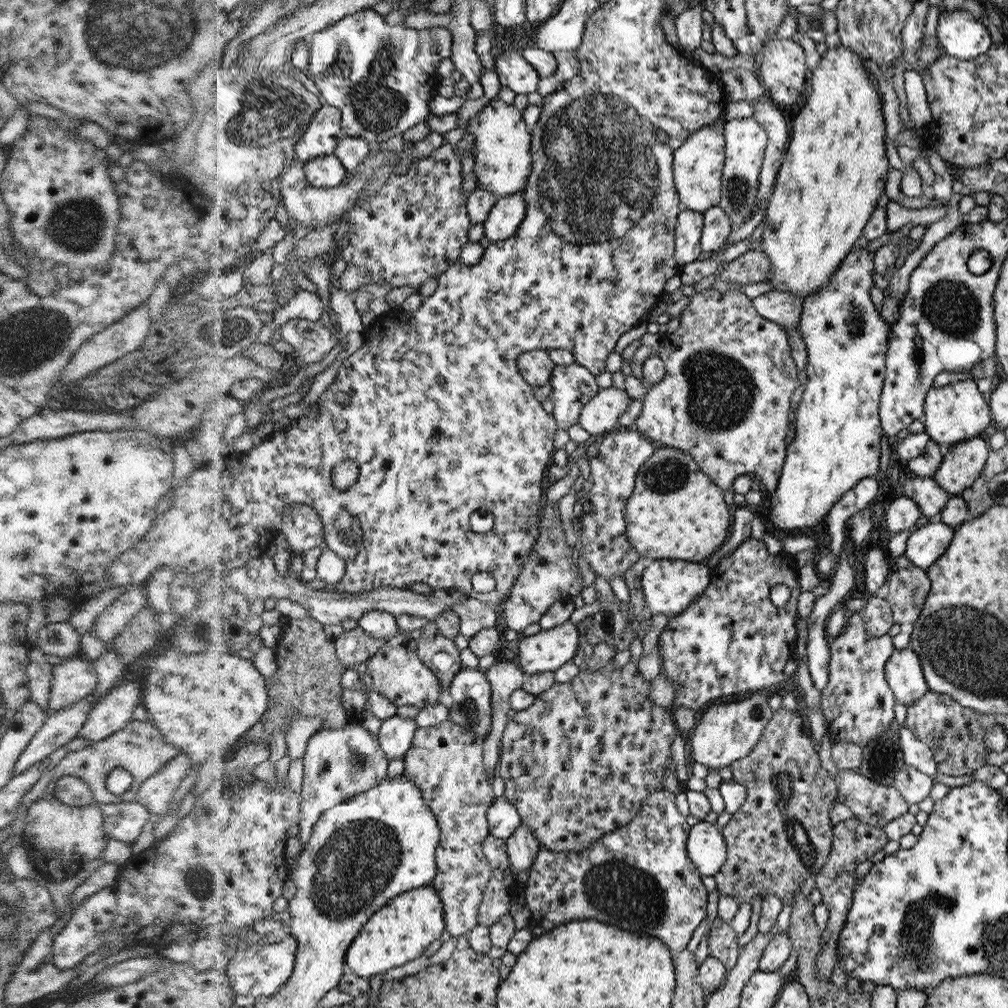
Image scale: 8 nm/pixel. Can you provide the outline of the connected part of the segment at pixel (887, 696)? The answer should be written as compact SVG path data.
M854 612L846 617L847 623L840 633L838 633L830 647L828 684L821 691L820 708L824 712L826 718L825 728L831 738L833 744L840 741L848 741L860 747L870 744L872 740L876 740L878 736L882 736L890 727L895 726L894 706L896 698L888 685L885 678L885 664L892 656L894 646L892 646L892 638L886 633L883 637L876 638L872 636L866 629L864 614Z

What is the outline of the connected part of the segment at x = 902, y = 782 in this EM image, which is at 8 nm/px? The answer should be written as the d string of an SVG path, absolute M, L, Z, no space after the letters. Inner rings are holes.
M906 765L898 770L893 780L893 787L898 789L901 797L908 804L918 804L928 798L934 779L913 766Z

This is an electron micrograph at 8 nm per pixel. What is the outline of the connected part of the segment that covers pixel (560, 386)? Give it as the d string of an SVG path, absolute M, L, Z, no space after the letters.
M575 362L568 366L556 365L549 384L552 389L548 397L549 411L553 413L556 422L559 422L559 427L566 431L578 423L582 407L600 390L595 374Z

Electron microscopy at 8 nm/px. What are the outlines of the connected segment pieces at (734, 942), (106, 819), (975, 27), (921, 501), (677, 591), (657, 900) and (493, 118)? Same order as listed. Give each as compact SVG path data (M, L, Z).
M720 917L715 918L711 933L708 937L708 953L713 958L718 958L728 970L737 965L737 958L741 953L738 943L738 936L730 923L724 922Z
M138 800L108 803L103 808L103 827L108 837L135 844L150 813Z
M963 9L941 12L936 36L946 54L954 58L973 59L992 48L988 30Z
M904 473L899 481L899 486L904 495L915 499L918 503L924 521L936 516L950 497L932 477L922 478Z
M653 560L642 573L641 584L645 601L652 614L676 616L686 610L686 606L699 598L711 584L710 568L704 564L694 564L686 560Z
M665 788L658 789L644 800L644 808L632 822L612 834L604 834L604 838L600 837L577 853L556 852L541 846L524 883L525 907L530 909L534 923L545 932L570 920L610 920L614 926L624 926L622 930L662 938L672 954L680 954L688 948L686 944L690 944L692 932L706 918L706 888L686 851L690 824L674 806L676 795Z
M492 99L484 108L468 121L463 121L465 134L473 135L470 153L474 156L477 187L490 190L494 195L521 194L531 173L534 156L531 154L531 133L523 119L523 110L504 104L500 99Z

